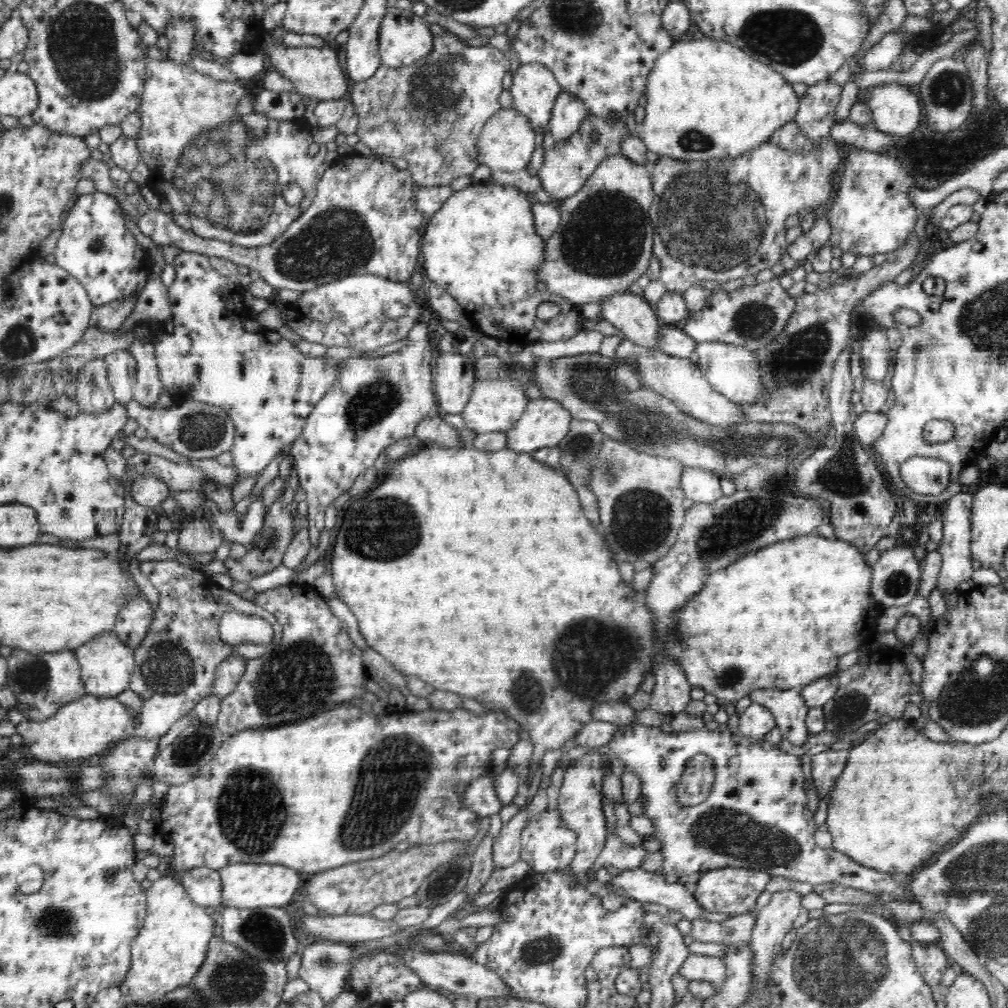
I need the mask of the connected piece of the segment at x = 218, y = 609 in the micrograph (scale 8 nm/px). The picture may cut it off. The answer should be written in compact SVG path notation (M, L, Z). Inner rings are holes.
M173 560L141 562L139 567L156 587L159 604L144 640L134 650L135 668L130 680L130 689L142 699L141 710L139 714L136 714L135 736L141 739L152 739L164 736L178 719L192 711L202 699L212 693L216 666L220 662L224 662L230 655L239 655L244 659L258 658L278 647L284 632L282 625L271 612L254 605L252 600L242 599L230 589L220 587L212 577L207 577L197 569L182 566ZM232 611L244 611L247 615L256 615L267 620L273 628L273 639L268 644L226 644L220 638L218 625L222 615Z

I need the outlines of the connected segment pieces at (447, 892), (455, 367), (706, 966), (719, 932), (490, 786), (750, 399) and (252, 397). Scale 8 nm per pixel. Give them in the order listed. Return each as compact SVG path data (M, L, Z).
M459 854L449 861L446 865L436 868L416 892L420 906L432 908L444 904L466 888L473 864L472 857Z
M440 352L436 358L433 384L441 414L461 414L477 381L475 360L470 355Z
M690 954L678 971L688 982L691 980L709 982L718 993L724 988L726 963L720 958Z
M752 911L734 915L722 922L706 919L691 920L690 940L703 943L721 943L731 945L748 945L755 927L757 917Z
M490 775L472 780L464 790L464 798L464 805L480 818L499 814L503 808L494 789L494 780Z
M700 342L696 343L696 358L698 362L694 364L704 374L710 387L716 393L726 397L727 400L736 404L756 404L766 394L764 387L762 387L760 365L756 363L753 352L746 350L746 348L720 342Z
M182 251L171 264L175 268L176 278L167 291L172 304L174 331L172 334L160 334L153 344L162 385L174 404L196 400L218 406L230 415L236 425L234 444L230 448L232 467L238 474L259 474L274 460L276 454L289 454L315 404L322 400L324 394L336 388L342 360L327 360L326 356L308 358L298 351L296 342L286 340L276 331L244 331L244 318L239 310L244 307L245 288L236 278L222 276L216 271L209 256Z

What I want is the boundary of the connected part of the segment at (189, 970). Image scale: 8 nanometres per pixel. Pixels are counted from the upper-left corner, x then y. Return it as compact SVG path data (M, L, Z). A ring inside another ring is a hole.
M161 877L146 893L146 916L131 947L131 965L124 984L132 1003L146 1004L190 983L206 958L215 923L205 906L198 906L174 878Z

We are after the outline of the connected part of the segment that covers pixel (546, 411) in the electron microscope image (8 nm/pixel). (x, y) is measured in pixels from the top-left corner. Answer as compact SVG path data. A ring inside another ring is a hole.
M540 398L531 400L526 405L522 416L514 423L514 426L506 432L507 447L510 450L523 453L533 453L544 447L553 447L569 433L571 423L570 411L551 399Z

